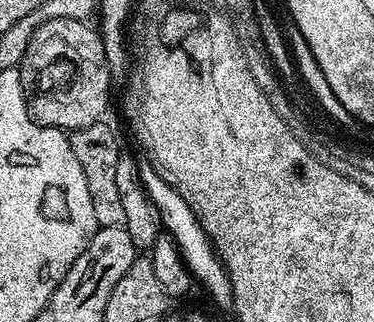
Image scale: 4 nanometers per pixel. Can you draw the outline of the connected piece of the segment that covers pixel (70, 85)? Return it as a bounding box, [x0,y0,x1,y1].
[16,18,110,132]

